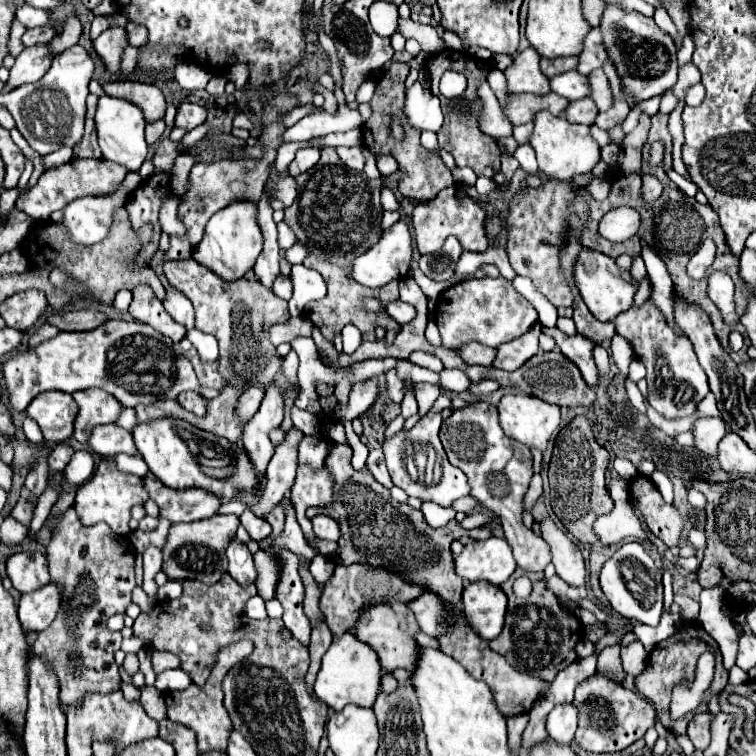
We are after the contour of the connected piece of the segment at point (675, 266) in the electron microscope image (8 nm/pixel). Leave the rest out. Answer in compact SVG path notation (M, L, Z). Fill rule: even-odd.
M672 156L664 158L664 162L662 162L662 166L660 166L660 178L658 178L658 180L660 180L662 186L664 186L662 196L660 196L658 200L652 200L652 202L646 202L646 200L642 198L642 194L640 194L642 178L640 178L638 174L630 174L630 176L620 174L620 172L612 174L612 176L610 176L610 180L612 180L610 196L608 196L606 200L602 200L602 202L596 202L596 200L588 198L588 204L590 204L590 210L592 210L592 212L590 212L590 220L588 220L588 224L586 224L586 230L582 230L580 240L582 240L582 244L584 244L586 248L600 250L600 252L604 252L604 254L608 254L608 256L612 256L612 258L618 258L620 254L630 254L630 256L632 256L632 254L638 254L638 252L640 252L640 238L644 236L646 242L648 242L648 244L660 254L660 258L666 262L668 272L670 272L670 276L672 276L672 282L676 284L676 290L678 290L688 302L700 304L700 306L706 310L706 314L712 314L714 330L716 330L716 334L718 334L718 338L720 338L724 350L732 356L732 360L738 362L738 364L740 364L740 362L748 362L746 350L748 350L748 346L750 346L750 338L746 336L746 328L744 328L742 324L734 324L734 326L724 324L724 320L722 320L718 308L708 300L708 294L706 294L706 278L702 278L702 280L692 280L692 278L686 274L686 264L688 264L688 260L690 260L690 254L694 254L706 238L712 238L712 240L714 240L714 244L716 244L716 260L714 260L714 264L712 264L712 270L724 270L724 272L728 272L730 278L734 280L734 284L736 284L736 296L734 296L734 298L736 298L736 312L738 312L738 314L744 314L744 312L746 312L748 294L750 294L752 290L750 290L750 288L744 284L744 280L740 278L738 256L734 256L734 254L730 252L728 244L726 244L724 232L722 232L720 222L718 222L718 214L716 214L714 210L696 210L694 206L700 206L700 204L698 204L694 198L684 196L684 194L680 192L680 188L666 176L666 170L672 166L670 158L672 158ZM618 206L634 208L634 210L642 216L640 230L636 232L636 236L630 238L630 240L626 240L626 242L622 242L622 244L610 242L610 240L606 240L606 238L602 238L602 236L598 234L598 222L600 222L600 218L602 218L608 210L618 208ZM734 330L740 332L740 334L744 336L744 348L742 348L740 352L734 352L729 348L728 338L730 332L734 332Z

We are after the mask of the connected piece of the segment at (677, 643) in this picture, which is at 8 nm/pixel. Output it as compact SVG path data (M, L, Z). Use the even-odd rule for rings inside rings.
M690 624L688 628L682 626L668 642L662 642L656 650L660 650L660 654L656 654L656 658L650 658L648 668L636 678L636 686L638 686L638 694L648 698L654 706L656 706L656 714L660 718L660 722L664 726L670 726L674 732L684 734L686 732L686 724L690 718L682 718L682 720L672 720L670 718L670 696L672 696L672 688L678 684L680 678L684 678L684 674L692 674L696 670L696 662L700 658L700 654L704 653L706 646L710 646L712 650L718 650L718 644L714 638L710 638L700 626L696 628L694 624Z

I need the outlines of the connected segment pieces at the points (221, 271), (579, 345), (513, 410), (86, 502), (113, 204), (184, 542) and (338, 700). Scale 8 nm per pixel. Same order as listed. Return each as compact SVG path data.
M234 202L224 210L216 212L206 224L206 234L202 244L194 250L192 258L202 266L208 266L224 282L240 280L256 262L262 250L262 234L256 226L256 204L252 202Z
M542 326L542 332L550 334L556 340L556 346L560 348L560 352L580 368L582 378L586 380L588 386L598 384L596 364L594 364L594 358L592 358L592 348L594 348L592 340L588 340L586 336L580 336L580 334L566 336L558 328L544 328Z
M508 394L498 404L500 426L506 436L526 444L546 450L552 432L560 424L560 408L548 404L536 396Z
M102 460L92 478L88 482L84 482L82 486L78 486L76 490L76 502L74 502L74 510L80 518L80 522L84 522L84 526L92 526L96 522L108 522L108 526L112 526L112 530L116 534L130 534L128 522L130 522L130 510L136 504L144 504L148 500L148 492L142 486L142 478L134 476L134 474L124 474L116 468L114 460Z
M130 172L120 188L110 196L78 198L64 208L64 226L78 244L96 244L104 240L112 224L114 208L124 206L128 194L140 184L138 172Z
M216 514L208 520L198 520L192 524L174 524L170 528L168 542L162 550L162 554L164 554L162 570L172 580L192 578L192 580L200 580L208 586L216 584L228 572L226 548L232 542L238 526L240 526L240 518L234 514L226 514L226 516Z
M346 632L342 636L334 636L328 652L324 654L320 672L314 682L314 692L332 710L342 710L346 704L372 708L380 690L380 676L382 668L376 652L366 642L358 640L356 634Z

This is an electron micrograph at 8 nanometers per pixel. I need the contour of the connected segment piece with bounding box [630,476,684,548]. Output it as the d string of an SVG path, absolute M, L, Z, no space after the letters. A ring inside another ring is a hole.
M636 476L630 488L630 500L636 510L642 512L650 532L658 536L668 548L678 546L680 532L684 528L682 514L662 500L658 488L646 476Z

